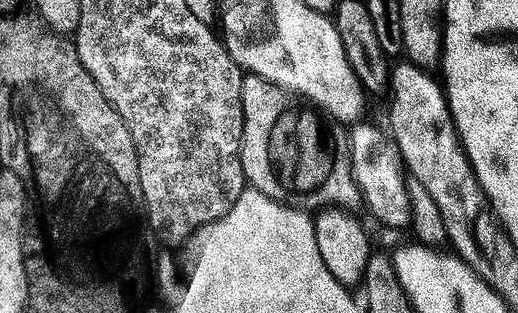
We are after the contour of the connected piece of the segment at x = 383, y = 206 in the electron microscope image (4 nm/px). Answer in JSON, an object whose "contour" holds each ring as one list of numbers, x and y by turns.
{"contour":[[356,123,349,134,351,167,358,188,362,192,364,205,366,209,369,208,374,218,385,227,393,230,408,229,412,218,412,206,400,148,390,133,365,123]]}

